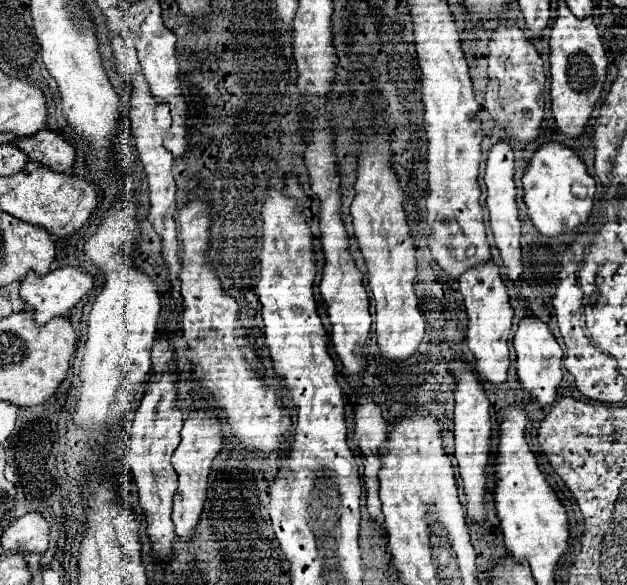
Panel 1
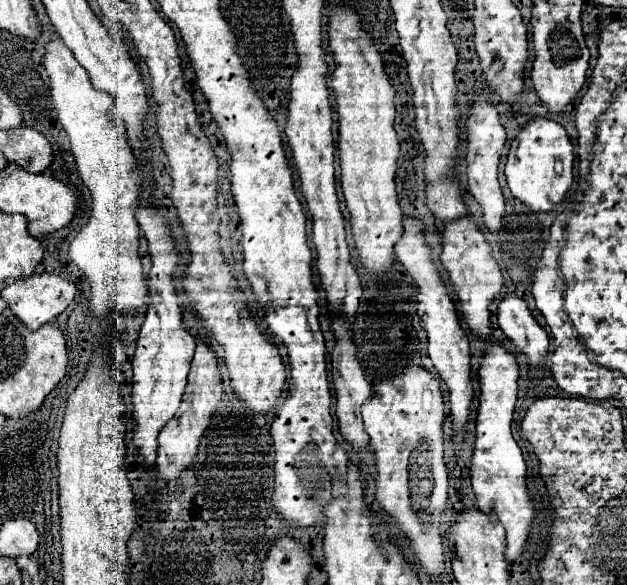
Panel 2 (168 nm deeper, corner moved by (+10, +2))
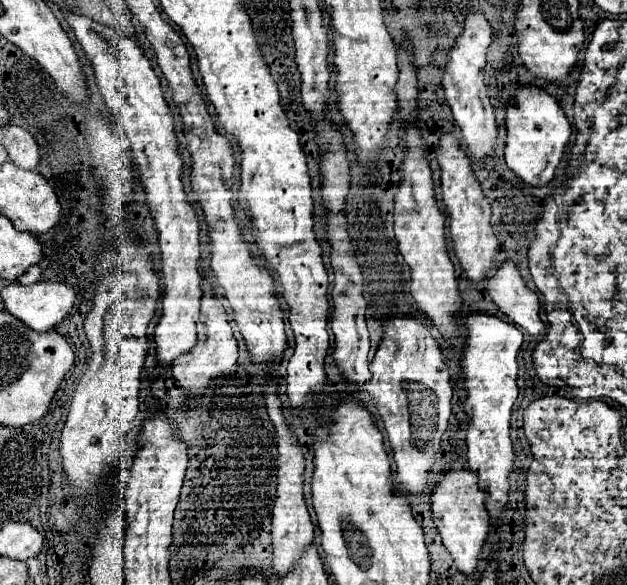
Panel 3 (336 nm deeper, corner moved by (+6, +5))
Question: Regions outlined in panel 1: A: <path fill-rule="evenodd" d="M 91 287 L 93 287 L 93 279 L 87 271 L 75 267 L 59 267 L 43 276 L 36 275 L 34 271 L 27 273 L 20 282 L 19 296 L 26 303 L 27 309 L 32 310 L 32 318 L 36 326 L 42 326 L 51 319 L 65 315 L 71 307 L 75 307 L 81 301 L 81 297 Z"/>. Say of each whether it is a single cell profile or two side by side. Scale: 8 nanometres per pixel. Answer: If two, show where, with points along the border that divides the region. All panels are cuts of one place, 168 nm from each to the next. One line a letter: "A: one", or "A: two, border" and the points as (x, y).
A: one

